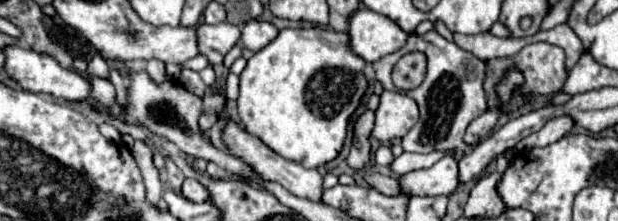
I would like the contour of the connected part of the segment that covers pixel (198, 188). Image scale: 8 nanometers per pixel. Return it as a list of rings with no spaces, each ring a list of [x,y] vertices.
[[[185,179],[183,197],[191,199],[193,203],[203,203],[203,201],[209,201],[209,189],[201,185],[197,179]]]

